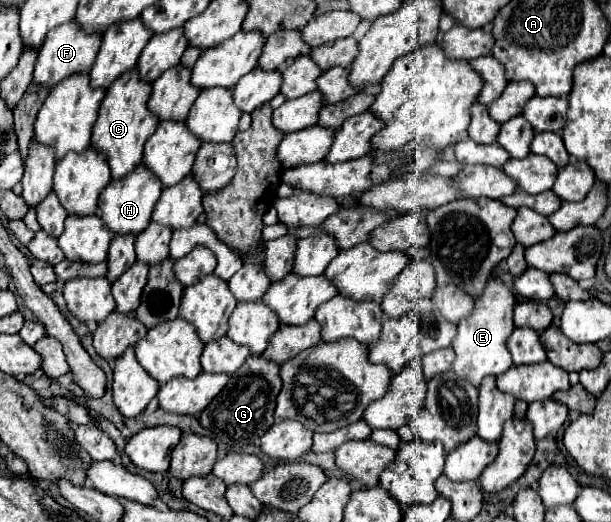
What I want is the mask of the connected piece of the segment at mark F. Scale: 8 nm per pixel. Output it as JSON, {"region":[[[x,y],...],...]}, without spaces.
{"region":[[[74,20],[70,24],[62,24],[62,28],[54,28],[54,32],[50,32],[50,36],[46,36],[46,44],[38,52],[38,62],[34,68],[32,82],[36,86],[46,86],[48,90],[52,90],[58,82],[62,82],[68,76],[90,72],[90,68],[94,66],[94,58],[98,54],[100,42],[102,40],[90,40],[88,36],[82,36],[82,32],[78,32],[78,24],[74,24]]]}

